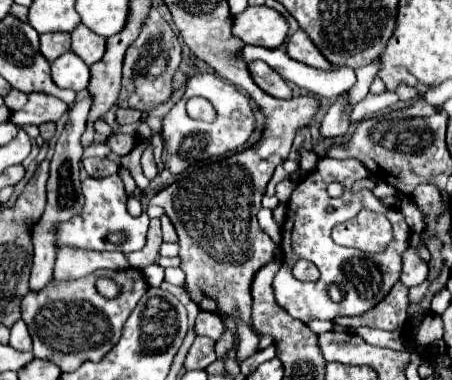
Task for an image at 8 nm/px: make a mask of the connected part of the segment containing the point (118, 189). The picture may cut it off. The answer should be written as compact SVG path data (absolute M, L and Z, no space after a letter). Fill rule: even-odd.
M118 174L114 176L106 176L106 178L88 177L81 183L82 195L84 196L85 203L81 215L74 217L70 222L62 222L56 230L56 246L72 246L72 248L80 248L80 250L118 250L118 252L134 252L134 250L142 250L146 244L146 232L148 232L148 222L150 218L146 214L142 214L140 218L132 218L126 210L126 200L128 194L124 192L124 184L120 180ZM116 230L126 230L128 232L128 240L122 242L120 246L108 244L106 236L110 232Z

